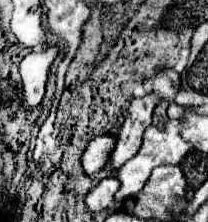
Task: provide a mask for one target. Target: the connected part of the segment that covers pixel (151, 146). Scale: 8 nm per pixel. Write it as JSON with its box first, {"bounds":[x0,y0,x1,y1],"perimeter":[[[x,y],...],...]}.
{"bounds":[115,120,189,202],"perimeter":[[[169,120],[167,126],[165,126],[165,132],[157,130],[157,128],[147,128],[145,134],[143,134],[143,144],[139,148],[139,152],[135,154],[133,160],[125,162],[117,172],[117,180],[121,182],[117,194],[115,194],[115,202],[121,202],[129,196],[135,196],[147,182],[147,178],[151,176],[151,170],[157,168],[157,166],[163,166],[163,164],[179,164],[181,158],[189,152],[189,142],[185,142],[185,138],[181,138],[181,122],[179,120]]]}

